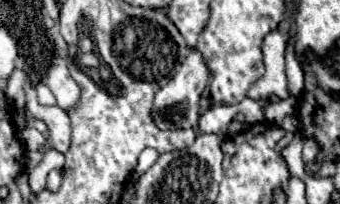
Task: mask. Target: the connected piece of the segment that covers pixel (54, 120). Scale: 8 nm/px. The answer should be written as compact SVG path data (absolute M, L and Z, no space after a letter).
M25 75L25 95L27 95L27 105L25 105L25 115L39 119L47 125L49 129L49 141L51 145L65 153L65 149L69 149L69 135L71 135L71 125L69 125L69 117L61 107L45 107L39 105L37 101L37 93L33 87L33 81L29 75Z

